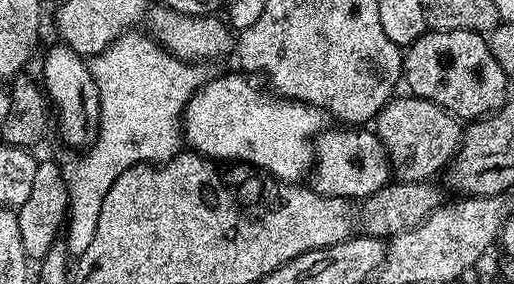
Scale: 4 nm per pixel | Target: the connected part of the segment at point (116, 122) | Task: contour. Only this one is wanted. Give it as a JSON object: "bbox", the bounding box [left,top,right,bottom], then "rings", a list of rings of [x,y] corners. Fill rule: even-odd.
{"bbox":[63,32,207,256],"rings":[[[144,32],[120,34],[102,54],[92,55],[87,65],[95,80],[95,88],[99,92],[101,115],[97,125],[97,139],[82,153],[85,155],[78,160],[77,167],[74,168],[73,174],[71,170],[71,177],[68,179],[69,213],[67,225],[63,230],[63,245],[73,256],[87,252],[87,247],[95,236],[95,228],[99,224],[103,196],[111,192],[111,184],[115,184],[120,174],[127,172],[132,166],[160,164],[178,153],[179,145],[183,140],[185,106],[207,81],[204,65],[181,61],[174,54],[165,51]]]}

